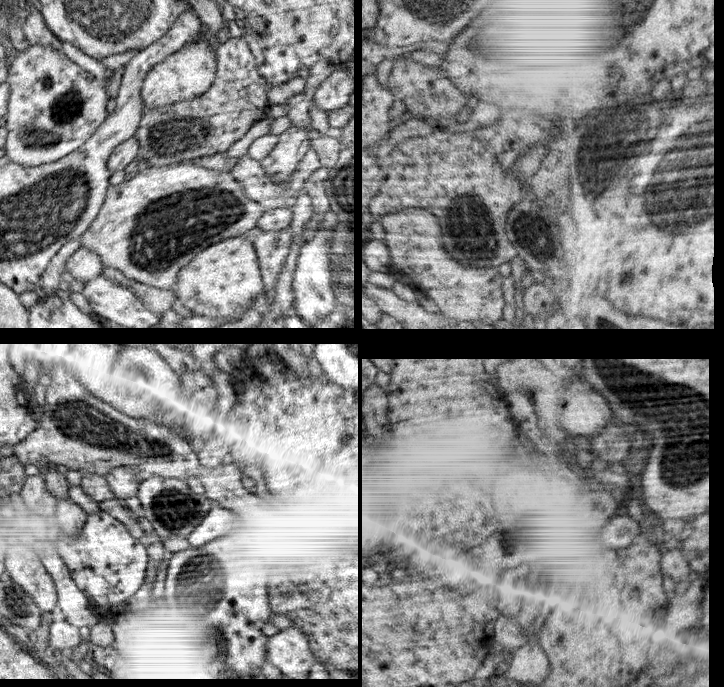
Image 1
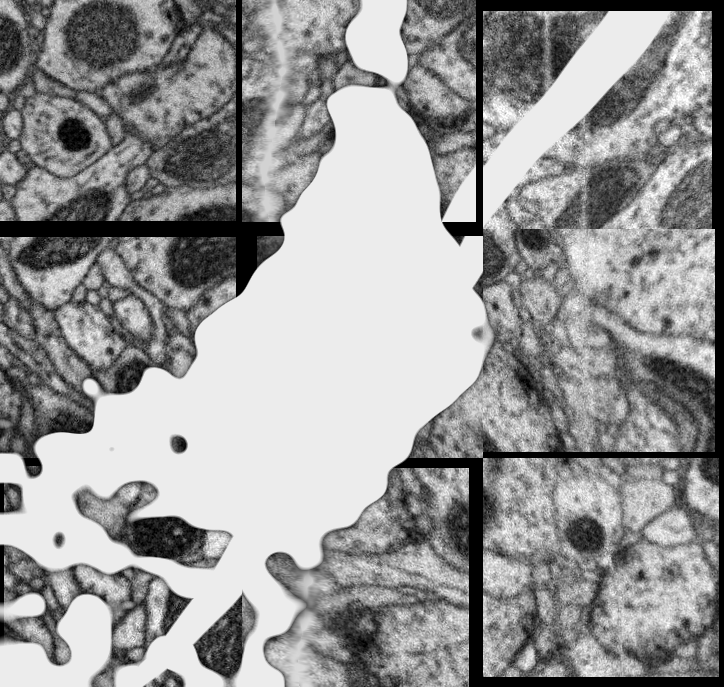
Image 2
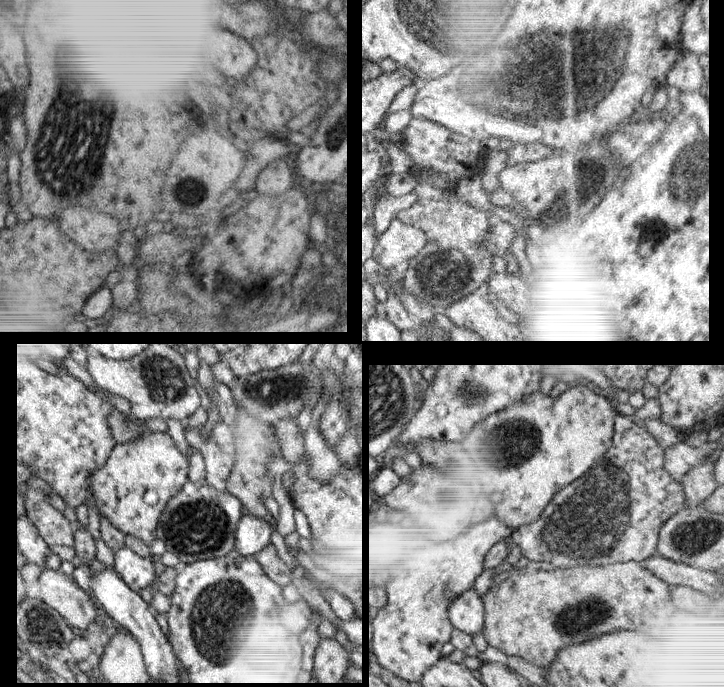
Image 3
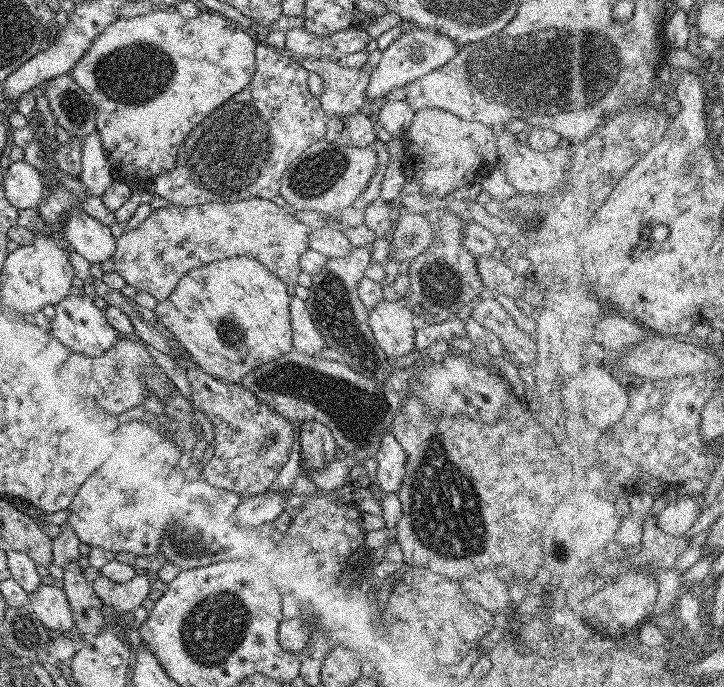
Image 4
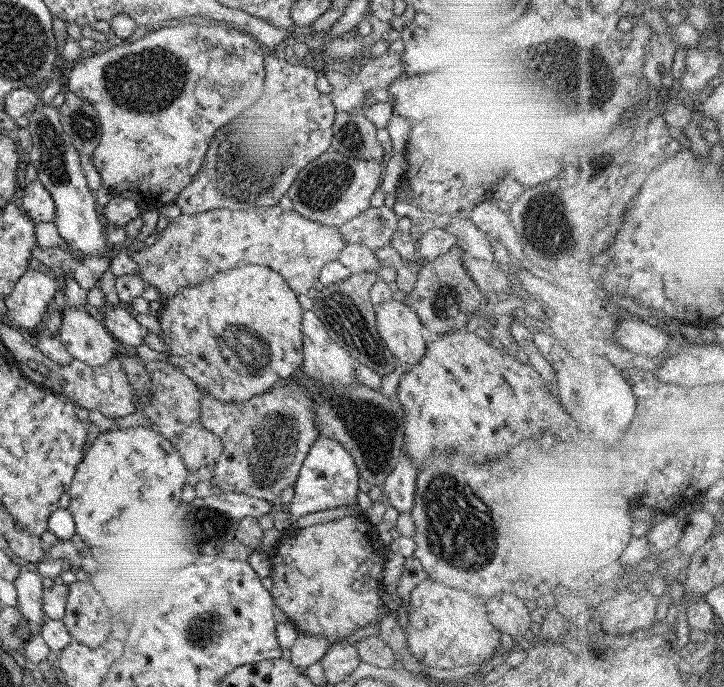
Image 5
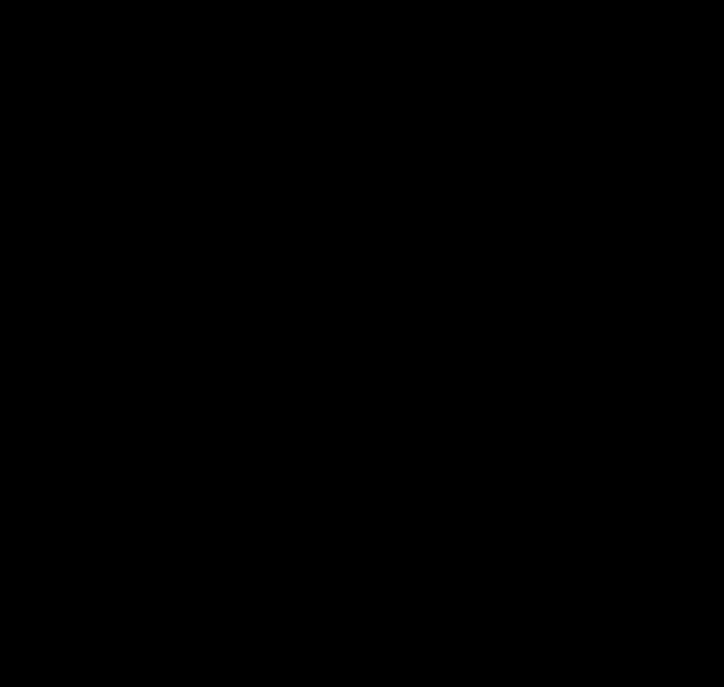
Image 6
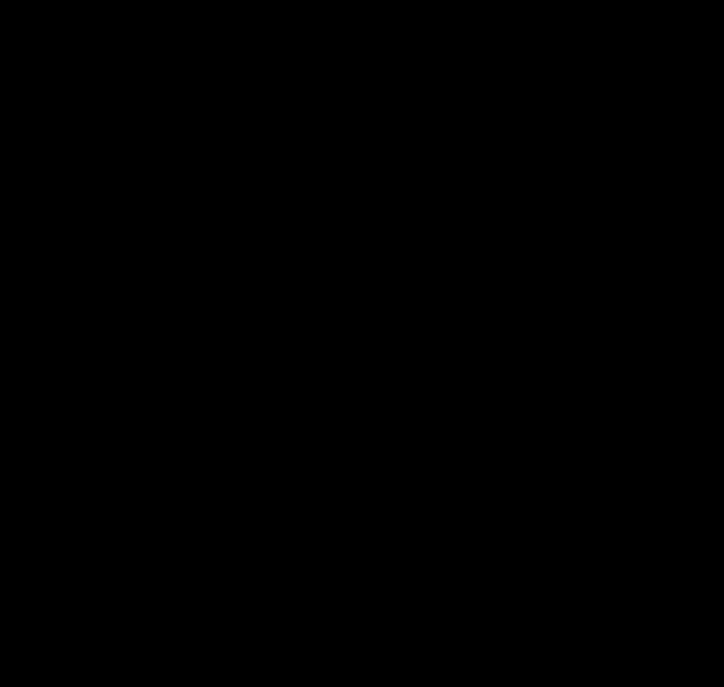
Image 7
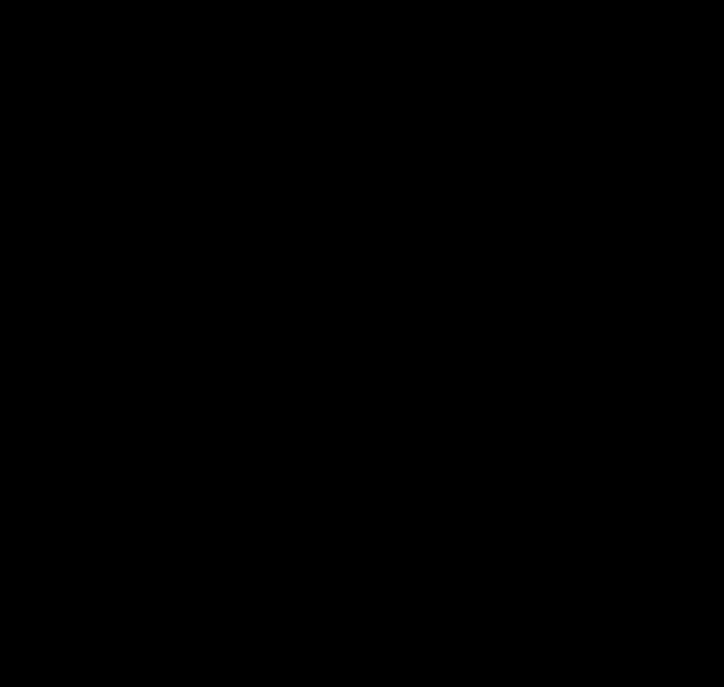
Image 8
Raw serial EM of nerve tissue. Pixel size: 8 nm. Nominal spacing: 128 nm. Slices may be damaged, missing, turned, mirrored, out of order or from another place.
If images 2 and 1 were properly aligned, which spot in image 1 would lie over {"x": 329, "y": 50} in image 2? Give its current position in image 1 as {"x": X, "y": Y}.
{"x": 321, "y": 55}

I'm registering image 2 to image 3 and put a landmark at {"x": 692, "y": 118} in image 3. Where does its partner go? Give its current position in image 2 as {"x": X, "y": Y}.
{"x": 703, "y": 145}

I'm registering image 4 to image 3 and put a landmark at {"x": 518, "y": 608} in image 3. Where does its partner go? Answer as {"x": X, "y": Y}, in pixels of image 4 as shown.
{"x": 145, "y": 243}

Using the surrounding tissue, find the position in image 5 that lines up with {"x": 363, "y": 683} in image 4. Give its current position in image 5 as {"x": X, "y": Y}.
{"x": 354, "y": 677}

